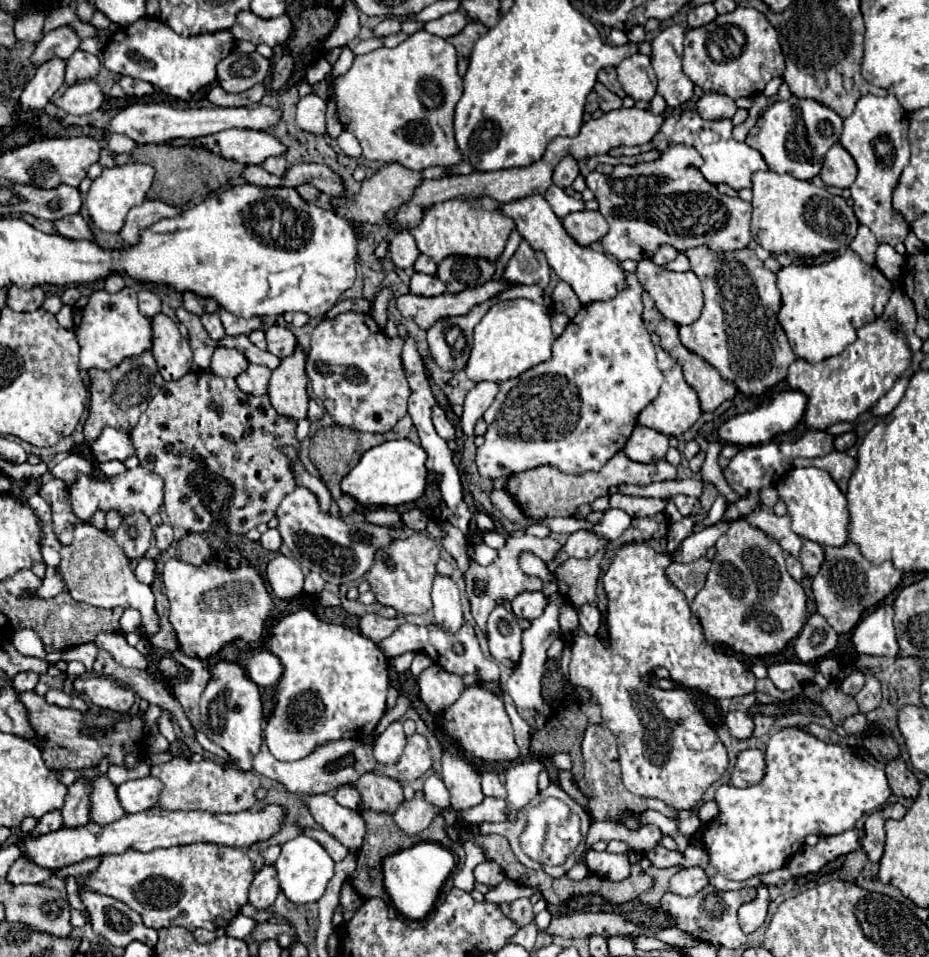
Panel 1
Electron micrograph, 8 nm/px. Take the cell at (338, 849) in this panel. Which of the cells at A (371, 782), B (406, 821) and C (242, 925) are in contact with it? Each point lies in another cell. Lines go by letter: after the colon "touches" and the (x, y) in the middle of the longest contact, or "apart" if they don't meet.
A: apart
B: apart
C: apart

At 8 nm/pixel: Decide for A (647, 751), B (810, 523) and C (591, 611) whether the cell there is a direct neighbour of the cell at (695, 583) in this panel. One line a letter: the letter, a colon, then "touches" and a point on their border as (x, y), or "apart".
A: touches (674, 583)
B: apart
C: apart

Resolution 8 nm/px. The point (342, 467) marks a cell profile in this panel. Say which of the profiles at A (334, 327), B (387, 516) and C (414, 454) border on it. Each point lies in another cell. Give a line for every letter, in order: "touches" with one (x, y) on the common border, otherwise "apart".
A: touches (369, 431)
B: apart
C: touches (362, 456)

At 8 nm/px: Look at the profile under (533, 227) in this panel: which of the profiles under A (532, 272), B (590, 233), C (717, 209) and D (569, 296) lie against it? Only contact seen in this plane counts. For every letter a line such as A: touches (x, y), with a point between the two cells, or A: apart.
A: touches (540, 250)
B: touches (572, 237)
C: touches (611, 256)
D: touches (573, 290)

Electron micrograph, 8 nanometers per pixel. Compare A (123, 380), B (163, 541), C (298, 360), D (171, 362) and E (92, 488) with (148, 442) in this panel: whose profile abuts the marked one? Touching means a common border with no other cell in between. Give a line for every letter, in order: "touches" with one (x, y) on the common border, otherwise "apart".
A: touches (146, 407)
B: touches (170, 524)
C: touches (278, 411)
D: touches (179, 377)
E: touches (162, 479)

